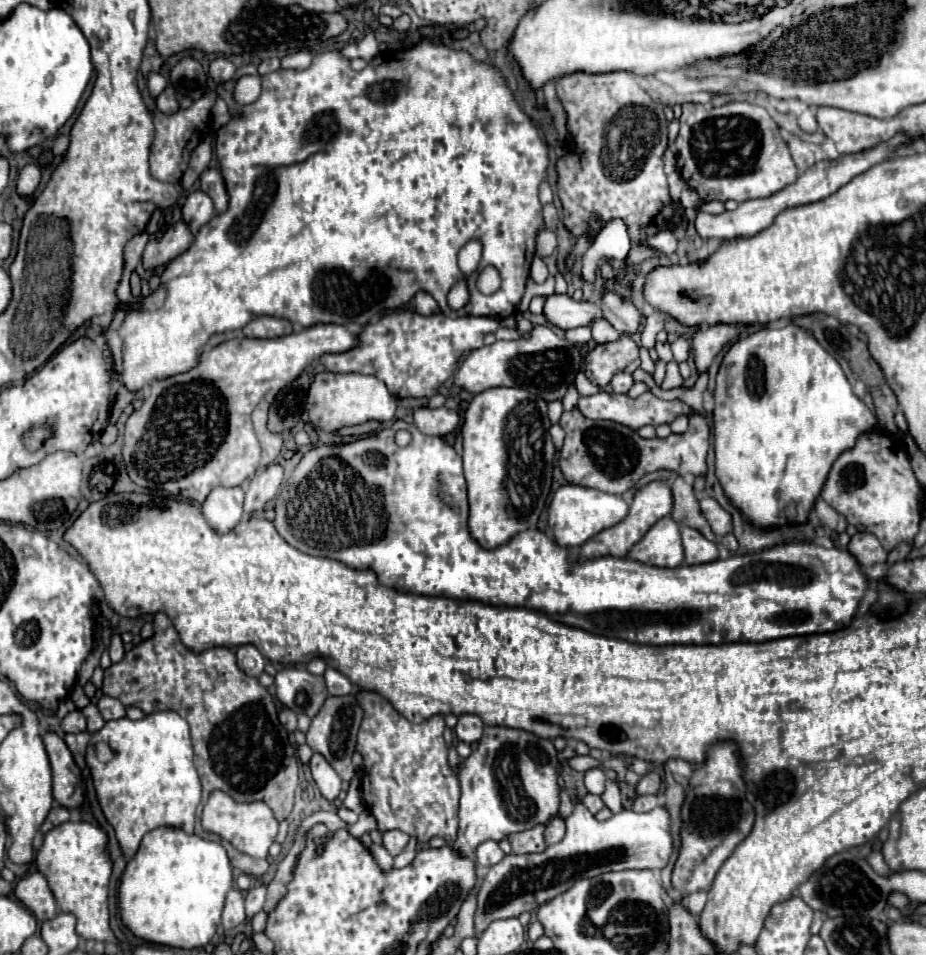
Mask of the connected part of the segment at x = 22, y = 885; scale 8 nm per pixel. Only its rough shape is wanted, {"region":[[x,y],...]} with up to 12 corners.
{"region":[[40,872],[20,878],[14,896],[40,920],[56,916],[56,900]]}

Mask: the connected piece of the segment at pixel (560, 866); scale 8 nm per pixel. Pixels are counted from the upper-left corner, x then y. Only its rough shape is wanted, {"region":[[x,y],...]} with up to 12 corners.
{"region":[[576,804],[566,836],[508,854],[476,894],[474,928],[532,912],[574,878],[660,870],[670,816]]}

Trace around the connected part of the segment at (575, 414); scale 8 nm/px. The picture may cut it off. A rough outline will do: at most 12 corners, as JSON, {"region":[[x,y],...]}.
{"region":[[564,412],[568,482],[624,494],[648,472],[706,476],[710,428],[644,440]]}

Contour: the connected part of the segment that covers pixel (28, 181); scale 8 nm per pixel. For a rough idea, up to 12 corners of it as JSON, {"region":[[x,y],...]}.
{"region":[[26,165],[17,180],[17,193],[33,198],[41,169]]}

